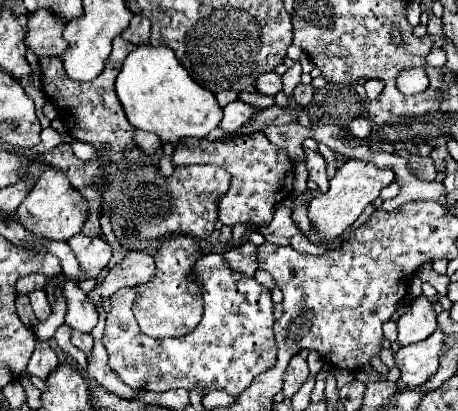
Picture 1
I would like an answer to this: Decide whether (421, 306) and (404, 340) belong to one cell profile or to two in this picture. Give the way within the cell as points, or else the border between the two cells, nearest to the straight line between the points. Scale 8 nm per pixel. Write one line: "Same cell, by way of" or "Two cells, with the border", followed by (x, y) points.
Same cell, by way of (412, 323)

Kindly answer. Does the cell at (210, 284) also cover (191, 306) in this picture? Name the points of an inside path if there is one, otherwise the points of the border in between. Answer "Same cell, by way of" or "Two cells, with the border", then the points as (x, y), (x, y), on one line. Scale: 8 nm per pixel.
Two cells, with the border (167, 338), (186, 336), (197, 327), (197, 324), (199, 324), (203, 317), (204, 300), (202, 290), (192, 275), (197, 260), (200, 260), (204, 254)

